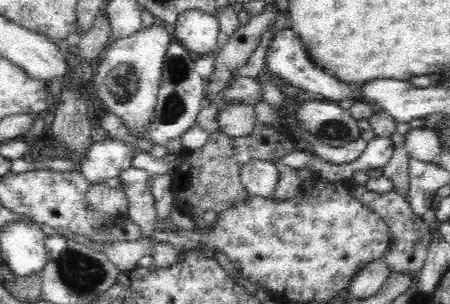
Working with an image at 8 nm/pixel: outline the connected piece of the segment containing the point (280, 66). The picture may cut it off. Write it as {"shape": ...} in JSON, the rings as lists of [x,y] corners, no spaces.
{"shape":[[[284,28],[273,34],[271,41],[268,44],[264,57],[264,65],[268,67],[268,71],[279,82],[289,84],[294,88],[298,88],[302,92],[318,95],[322,97],[322,101],[338,102],[347,98],[355,98],[355,89],[352,85],[341,82],[338,78],[326,72],[320,66],[309,58],[307,50],[301,38],[297,36],[292,29]]]}

